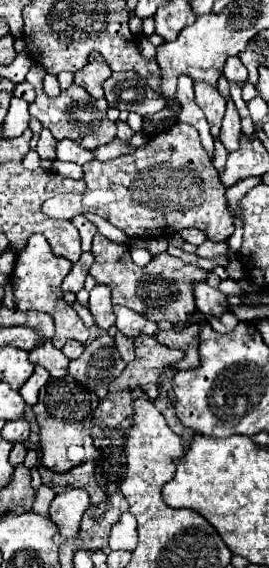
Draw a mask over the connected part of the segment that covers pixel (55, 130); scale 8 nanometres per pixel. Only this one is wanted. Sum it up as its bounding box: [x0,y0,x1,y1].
[26,64,117,149]

